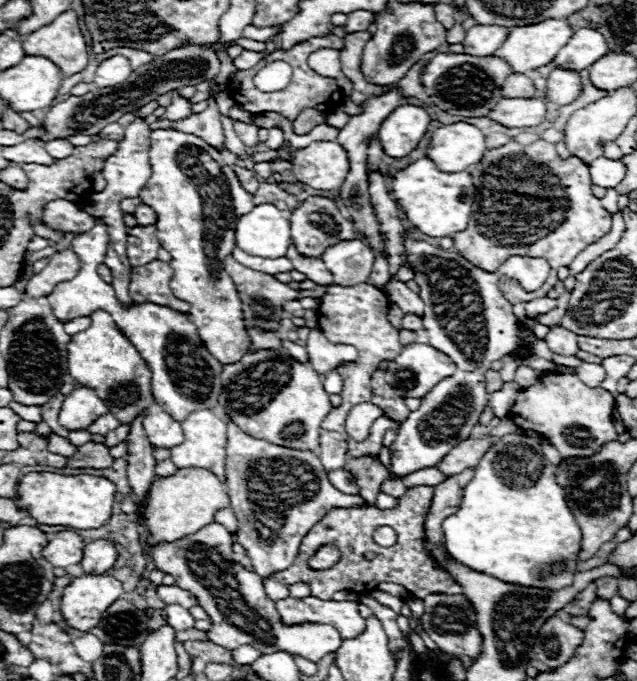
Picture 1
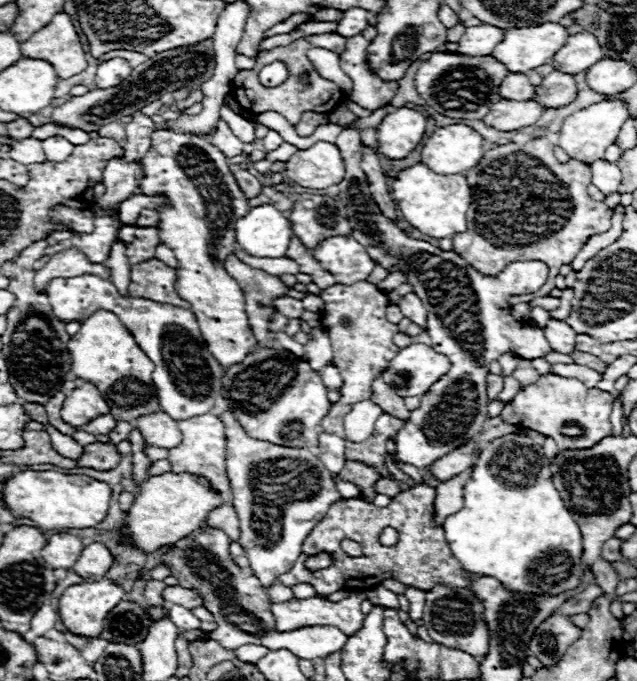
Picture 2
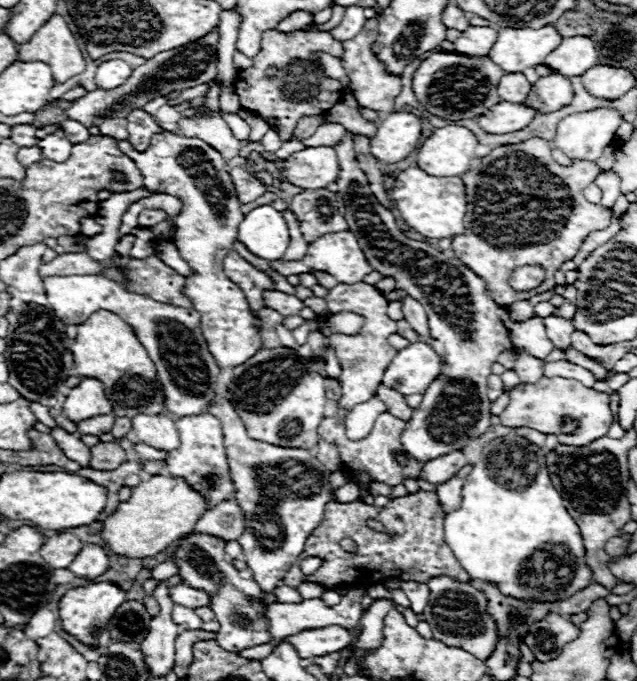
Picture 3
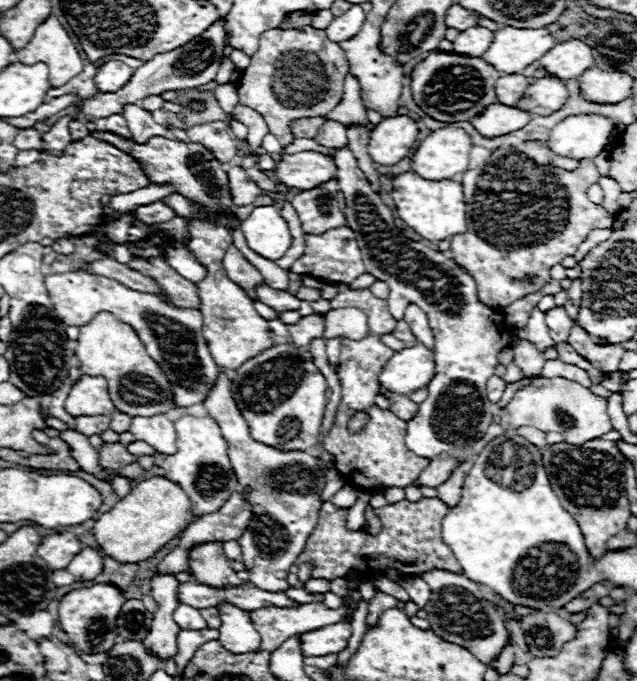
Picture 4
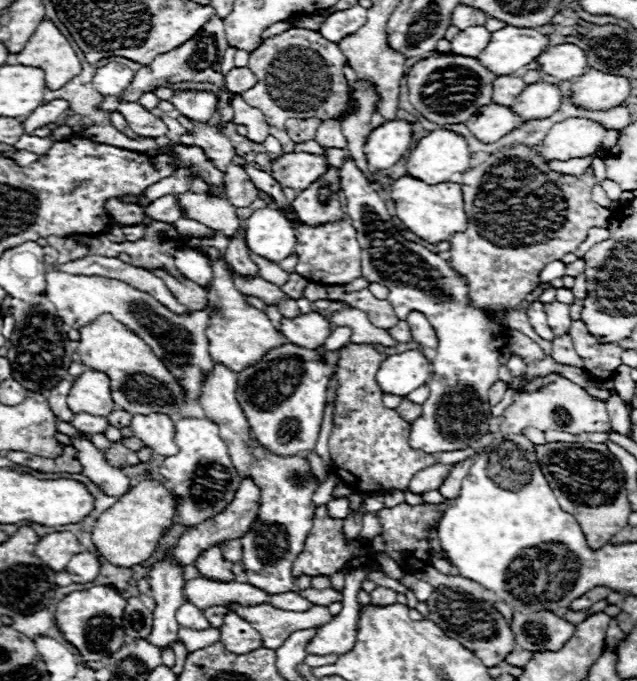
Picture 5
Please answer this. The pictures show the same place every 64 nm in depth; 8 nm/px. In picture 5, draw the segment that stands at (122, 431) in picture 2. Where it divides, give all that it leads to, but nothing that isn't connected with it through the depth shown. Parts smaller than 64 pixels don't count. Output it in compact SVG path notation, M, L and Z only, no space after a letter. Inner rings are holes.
M114 410L114 412L108 416L108 422L110 422L114 428L118 428L118 430L126 428L130 420L132 420L132 416L130 416L126 410Z

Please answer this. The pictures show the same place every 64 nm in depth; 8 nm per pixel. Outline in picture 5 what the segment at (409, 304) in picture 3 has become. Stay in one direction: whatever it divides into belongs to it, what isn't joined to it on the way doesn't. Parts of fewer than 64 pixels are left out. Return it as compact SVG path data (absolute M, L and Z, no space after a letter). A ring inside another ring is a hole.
M412 310L406 318L406 322L410 324L410 330L412 330L412 338L422 346L422 348L436 348L438 346L438 338L436 338L436 332L434 328L430 326L430 322L426 320L424 314L420 314L418 310Z

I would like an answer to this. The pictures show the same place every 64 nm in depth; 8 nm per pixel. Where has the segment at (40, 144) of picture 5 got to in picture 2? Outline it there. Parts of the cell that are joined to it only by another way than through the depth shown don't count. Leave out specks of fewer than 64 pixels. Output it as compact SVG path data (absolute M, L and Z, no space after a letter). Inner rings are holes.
M18 118L18 120L14 120L14 122L8 122L6 128L8 128L8 134L10 134L12 138L16 138L18 142L24 140L24 138L30 138L30 132L34 130L34 126L32 126L28 120L24 120L24 118Z

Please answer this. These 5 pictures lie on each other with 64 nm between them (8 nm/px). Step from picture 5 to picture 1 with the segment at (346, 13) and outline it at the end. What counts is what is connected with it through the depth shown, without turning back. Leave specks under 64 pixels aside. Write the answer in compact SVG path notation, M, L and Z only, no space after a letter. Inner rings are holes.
M356 10L352 14L348 14L348 22L344 26L344 30L348 34L352 32L360 32L360 30L368 30L368 26L374 22L376 14L374 12L368 12L368 10Z

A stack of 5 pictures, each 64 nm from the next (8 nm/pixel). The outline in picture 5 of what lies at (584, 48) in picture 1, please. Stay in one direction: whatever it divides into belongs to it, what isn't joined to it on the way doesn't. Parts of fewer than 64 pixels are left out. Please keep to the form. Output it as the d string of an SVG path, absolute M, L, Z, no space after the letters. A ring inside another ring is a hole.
M558 44L558 46L550 46L546 52L538 56L538 66L542 72L552 76L552 78L542 78L544 82L570 80L586 72L588 58L586 52L576 44Z

